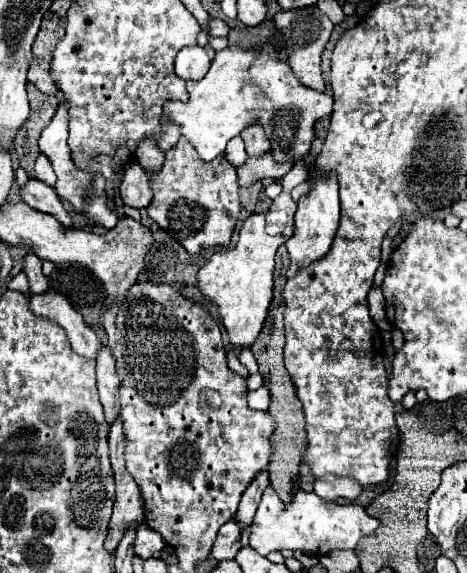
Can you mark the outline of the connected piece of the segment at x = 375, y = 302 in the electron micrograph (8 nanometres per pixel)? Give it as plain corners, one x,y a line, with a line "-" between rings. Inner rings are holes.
373,286
371,292
369,292
369,296
367,296
367,302
369,302
369,312
371,312
373,322
379,326
381,332
389,332
391,330
391,324
385,318
385,300
383,300
381,288

